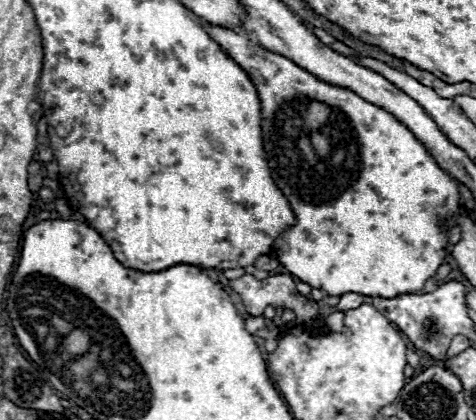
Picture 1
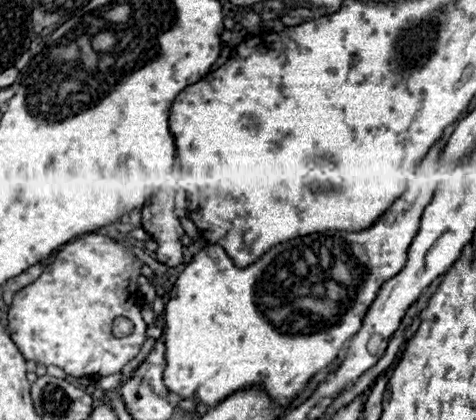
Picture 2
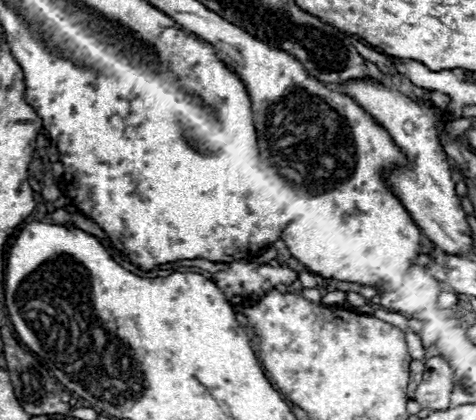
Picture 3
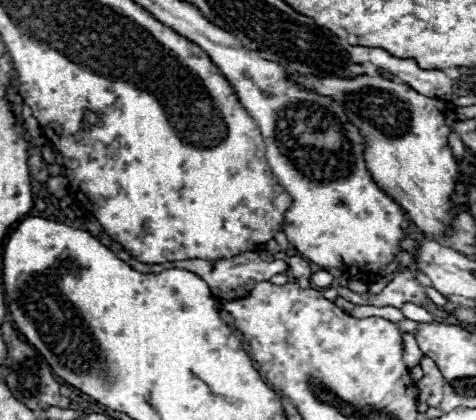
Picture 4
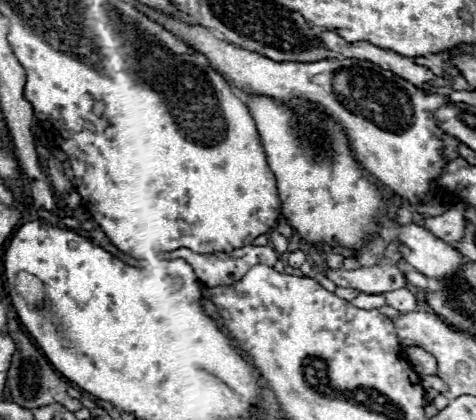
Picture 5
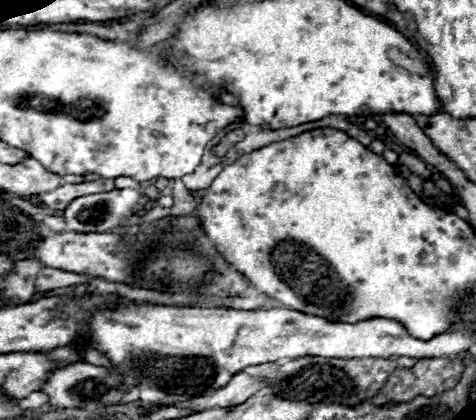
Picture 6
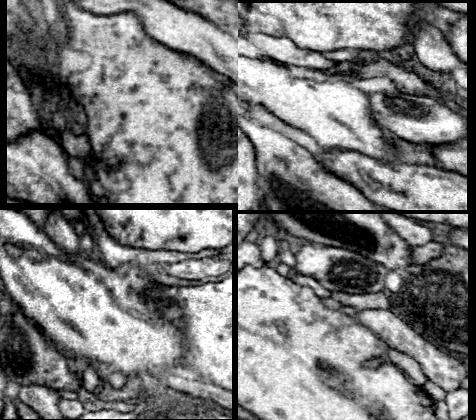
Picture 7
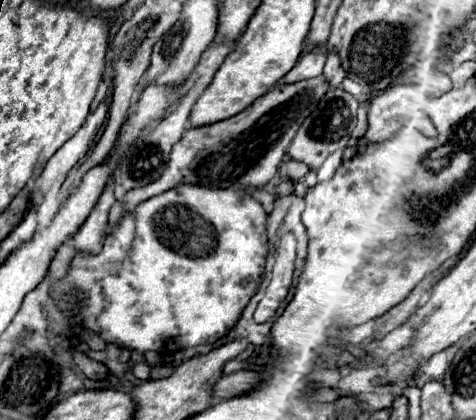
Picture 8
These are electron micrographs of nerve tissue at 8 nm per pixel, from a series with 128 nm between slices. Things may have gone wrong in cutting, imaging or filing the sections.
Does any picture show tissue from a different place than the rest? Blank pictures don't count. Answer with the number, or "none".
none

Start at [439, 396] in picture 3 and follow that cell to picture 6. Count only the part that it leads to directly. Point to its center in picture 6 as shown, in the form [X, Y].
[13, 155]

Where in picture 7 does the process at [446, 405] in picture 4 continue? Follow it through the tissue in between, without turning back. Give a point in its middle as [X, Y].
[448, 373]

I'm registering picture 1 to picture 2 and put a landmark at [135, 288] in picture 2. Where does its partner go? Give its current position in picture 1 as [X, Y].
[317, 320]

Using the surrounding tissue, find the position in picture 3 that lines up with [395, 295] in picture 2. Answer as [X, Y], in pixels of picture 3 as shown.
[320, 53]

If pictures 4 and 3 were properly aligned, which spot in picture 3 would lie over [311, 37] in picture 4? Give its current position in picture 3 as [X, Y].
[308, 29]

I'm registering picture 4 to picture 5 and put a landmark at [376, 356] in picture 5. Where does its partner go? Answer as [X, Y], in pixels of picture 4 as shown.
[378, 362]

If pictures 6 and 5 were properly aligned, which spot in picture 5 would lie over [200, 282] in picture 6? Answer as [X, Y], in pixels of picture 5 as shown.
[302, 156]

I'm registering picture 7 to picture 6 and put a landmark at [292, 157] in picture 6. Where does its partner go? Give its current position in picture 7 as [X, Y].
[158, 231]

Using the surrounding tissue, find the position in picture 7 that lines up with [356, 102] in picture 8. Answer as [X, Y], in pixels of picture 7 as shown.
[372, 291]

